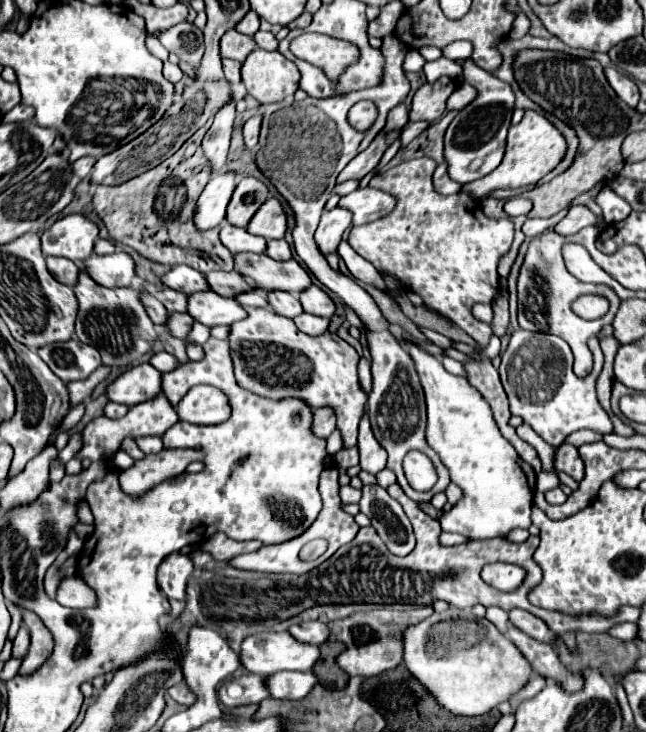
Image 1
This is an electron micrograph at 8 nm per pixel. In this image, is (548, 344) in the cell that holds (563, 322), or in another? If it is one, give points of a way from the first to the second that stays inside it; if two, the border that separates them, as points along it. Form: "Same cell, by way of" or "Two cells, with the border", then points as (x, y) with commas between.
Two cells, with the border (521, 328), (528, 331), (555, 335), (564, 339), (572, 350), (574, 358), (573, 370), (576, 373)

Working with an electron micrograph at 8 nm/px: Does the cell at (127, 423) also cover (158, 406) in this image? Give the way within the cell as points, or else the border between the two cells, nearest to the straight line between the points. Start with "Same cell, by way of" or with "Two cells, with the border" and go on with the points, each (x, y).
Same cell, by way of (145, 418)

